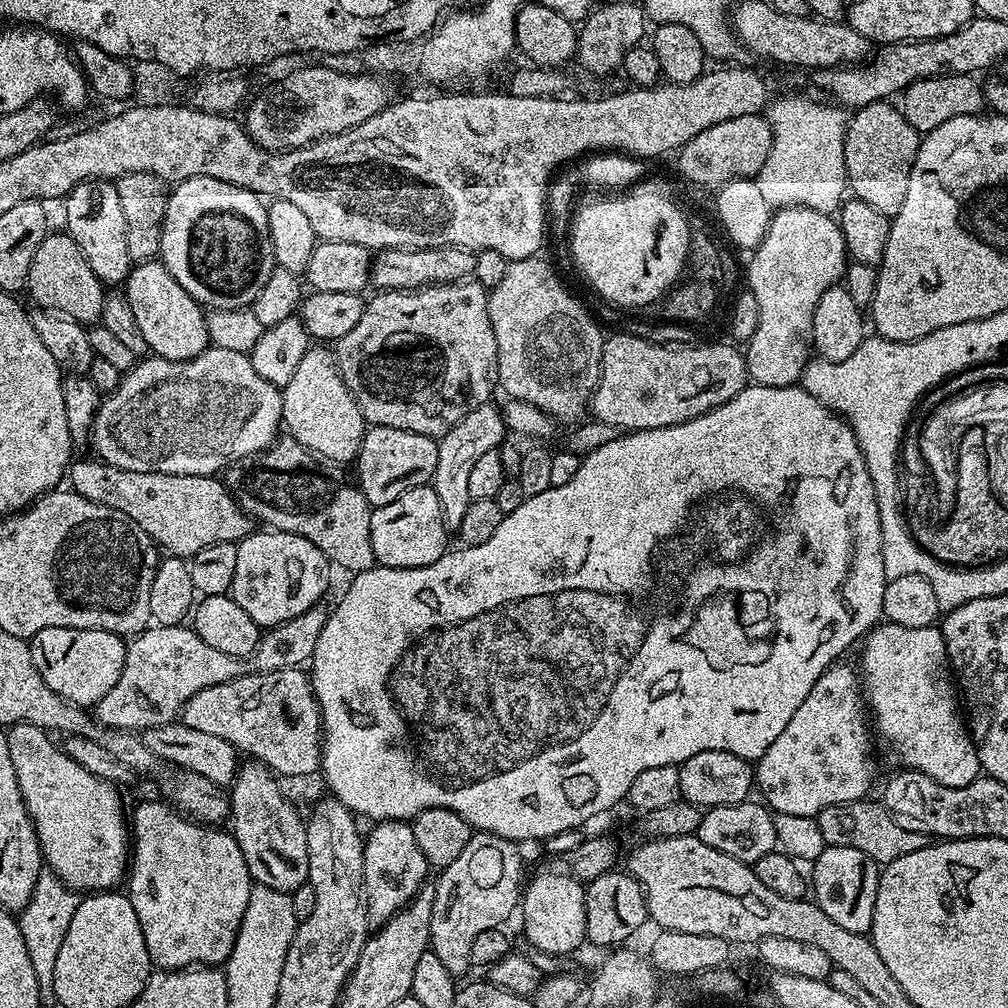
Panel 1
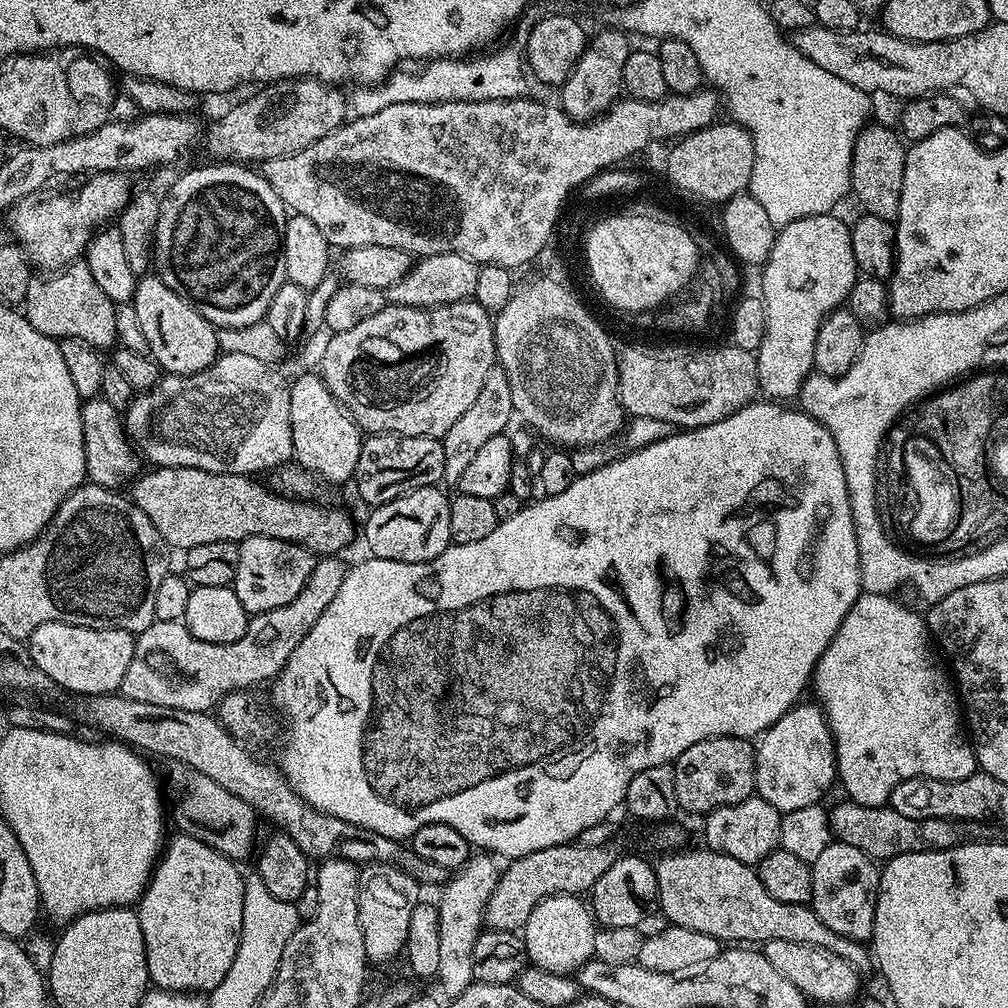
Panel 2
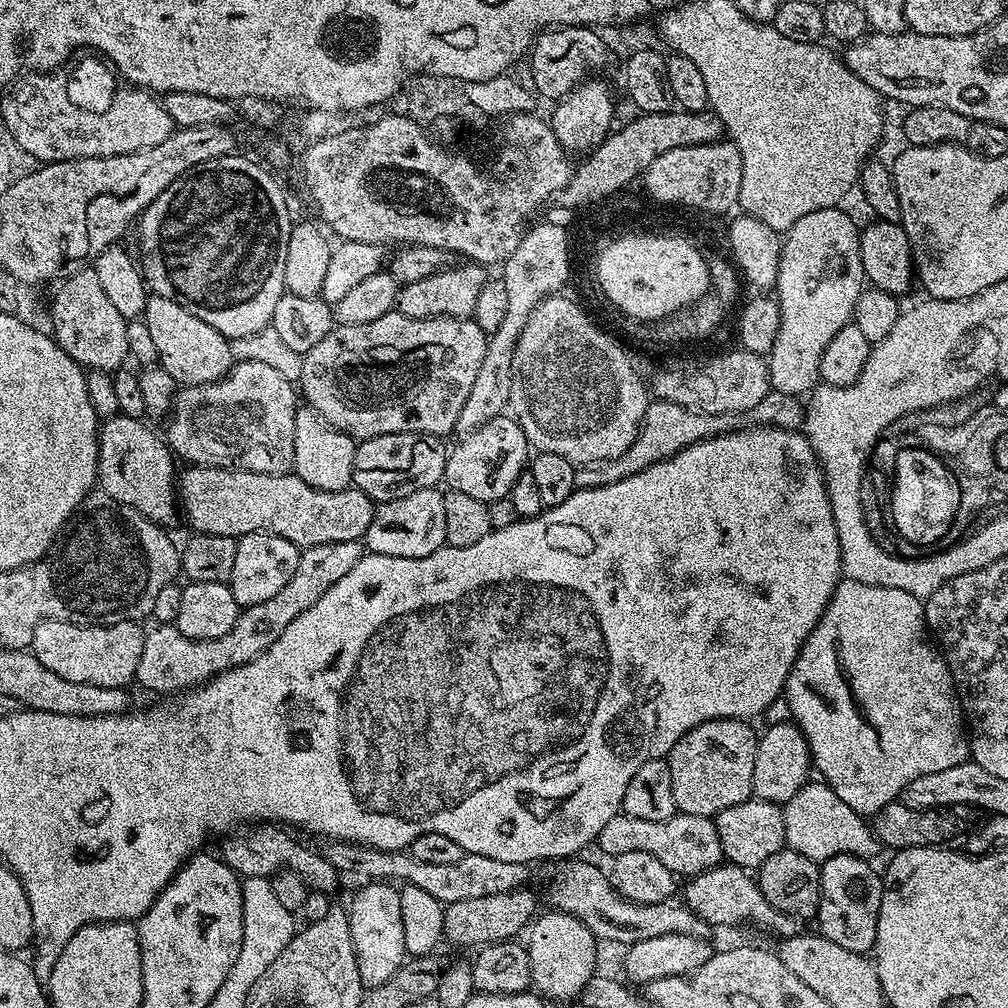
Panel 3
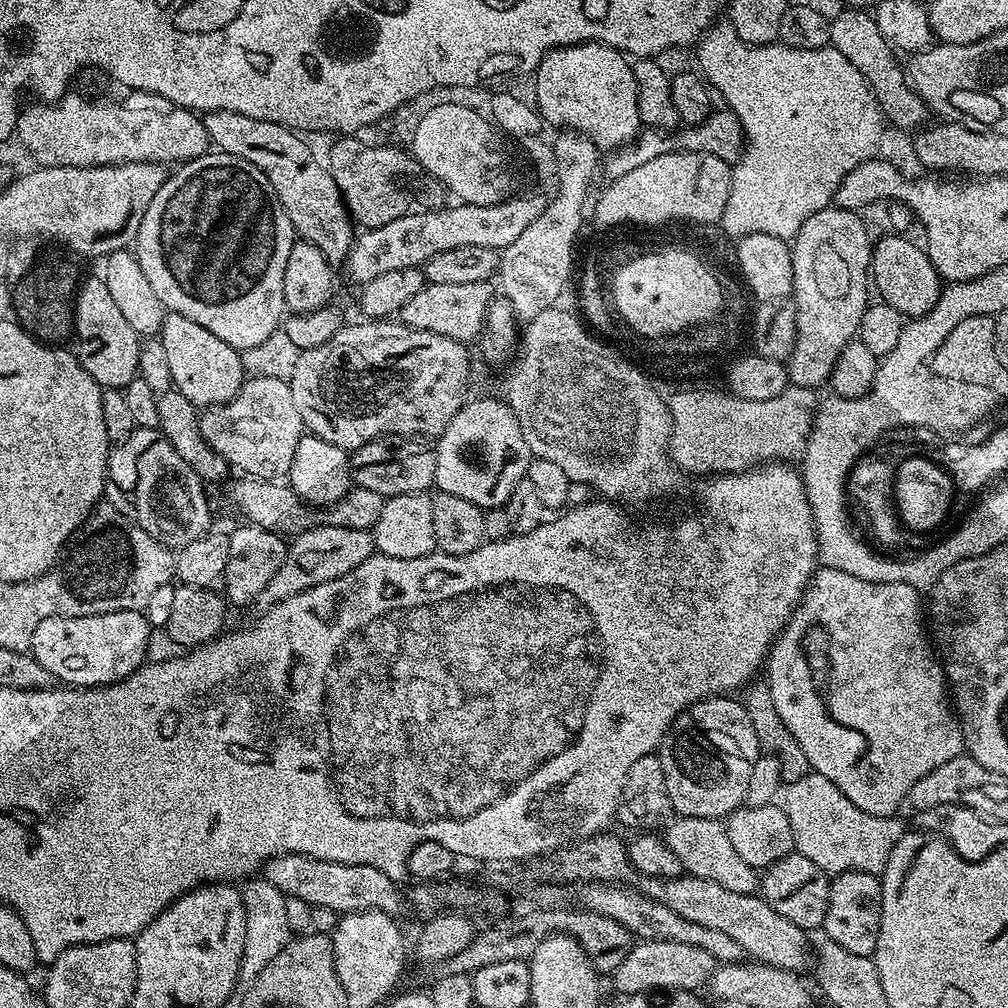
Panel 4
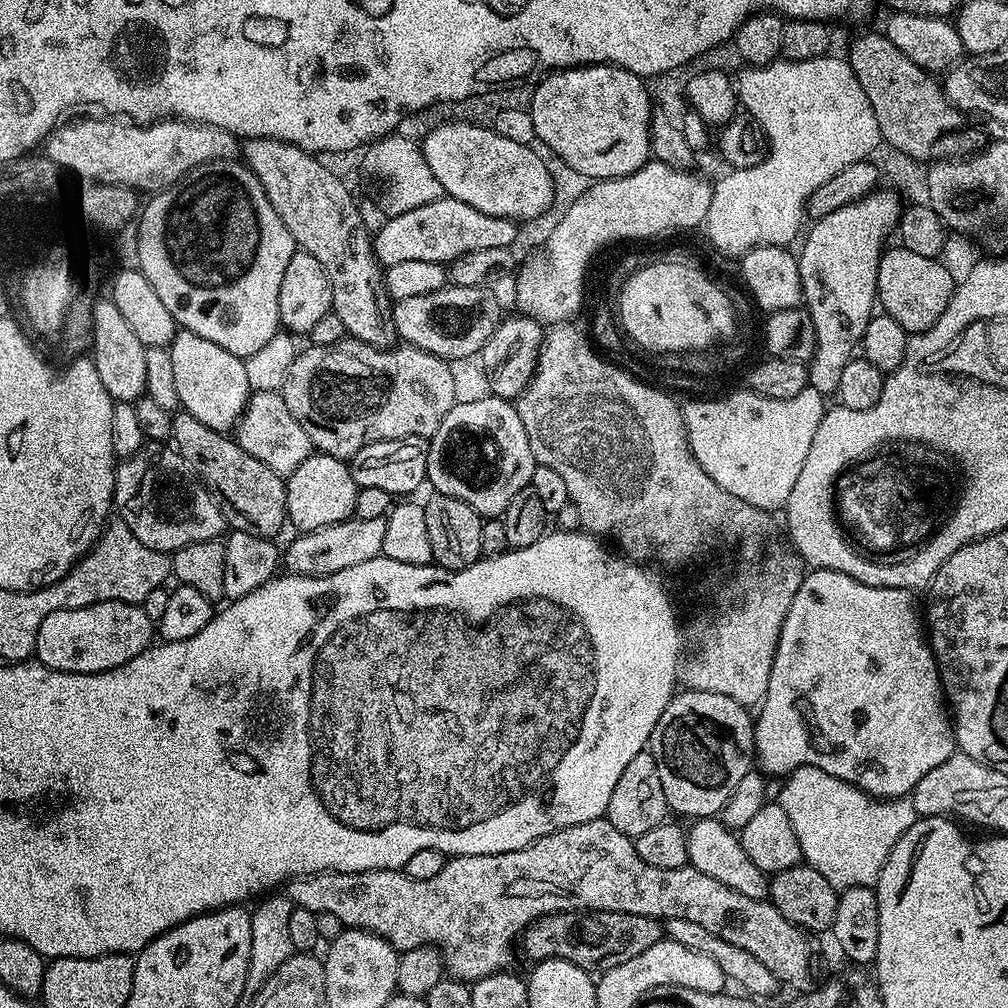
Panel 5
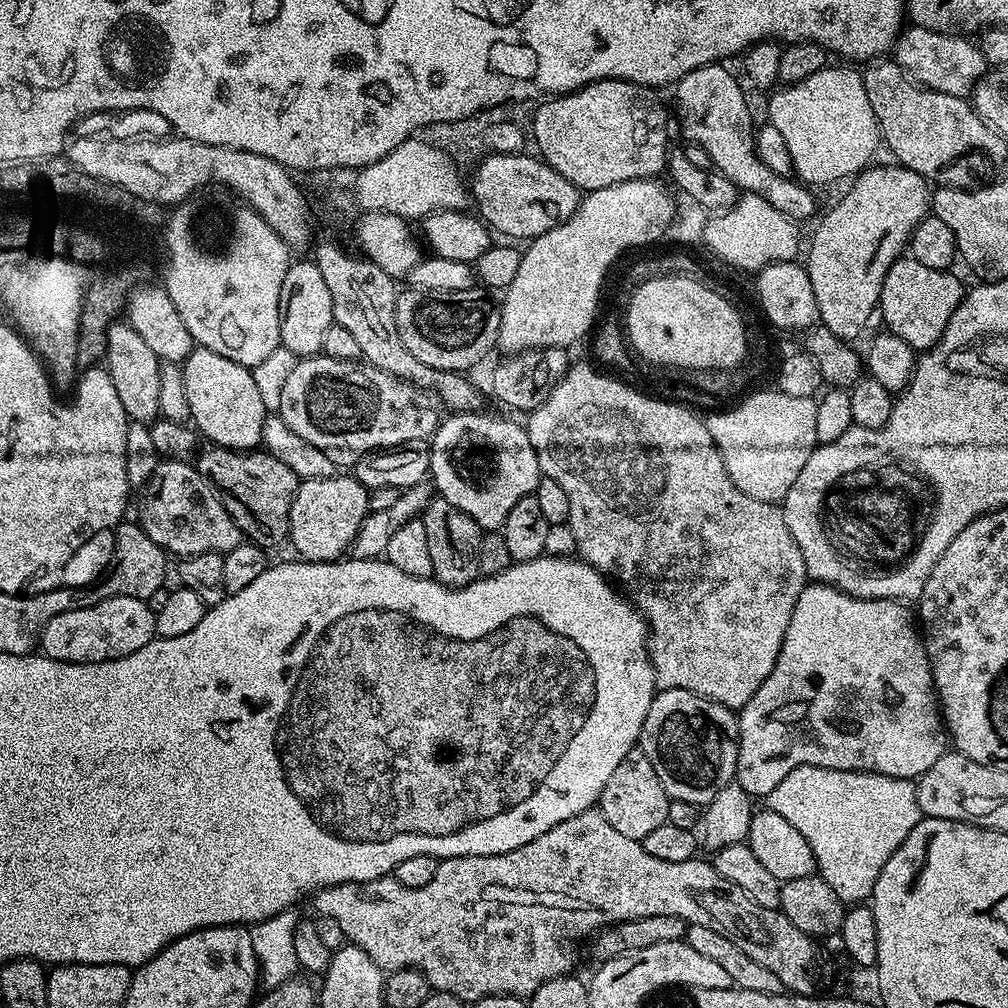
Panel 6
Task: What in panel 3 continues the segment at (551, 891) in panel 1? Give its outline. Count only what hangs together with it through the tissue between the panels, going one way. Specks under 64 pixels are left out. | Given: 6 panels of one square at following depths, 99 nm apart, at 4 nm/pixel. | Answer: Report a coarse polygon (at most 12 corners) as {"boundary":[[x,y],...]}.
{"boundary":[[555,910],[527,933],[532,988],[575,1001],[595,970],[596,936]]}

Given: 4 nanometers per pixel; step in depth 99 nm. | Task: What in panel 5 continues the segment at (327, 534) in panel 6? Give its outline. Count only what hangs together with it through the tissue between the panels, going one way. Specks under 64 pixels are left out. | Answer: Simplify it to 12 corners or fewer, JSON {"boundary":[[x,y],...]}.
{"boundary":[[313,454],[286,477],[287,523],[313,532],[349,519],[352,469]]}

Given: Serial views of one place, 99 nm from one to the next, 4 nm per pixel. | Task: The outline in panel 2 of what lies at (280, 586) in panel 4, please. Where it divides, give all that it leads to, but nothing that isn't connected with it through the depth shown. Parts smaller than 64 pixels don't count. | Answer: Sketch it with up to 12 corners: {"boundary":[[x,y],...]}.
{"boundary":[[317,559],[294,602],[255,613],[238,642],[155,620],[119,695],[208,712],[271,681],[346,564]]}

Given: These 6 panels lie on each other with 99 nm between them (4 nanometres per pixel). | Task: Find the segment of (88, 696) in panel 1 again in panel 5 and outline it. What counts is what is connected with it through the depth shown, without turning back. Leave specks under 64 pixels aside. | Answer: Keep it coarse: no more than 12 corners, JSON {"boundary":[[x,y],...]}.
{"boundary":[[141,605],[54,610],[34,656],[54,670],[105,672],[154,640]]}

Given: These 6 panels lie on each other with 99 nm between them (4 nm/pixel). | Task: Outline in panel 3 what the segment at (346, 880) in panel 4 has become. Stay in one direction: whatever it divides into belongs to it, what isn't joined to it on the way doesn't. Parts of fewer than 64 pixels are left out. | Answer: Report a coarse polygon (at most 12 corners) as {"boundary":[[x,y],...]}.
{"boundary":[[256,822],[223,837],[222,859],[241,877],[283,870],[313,892],[342,880],[291,831]]}

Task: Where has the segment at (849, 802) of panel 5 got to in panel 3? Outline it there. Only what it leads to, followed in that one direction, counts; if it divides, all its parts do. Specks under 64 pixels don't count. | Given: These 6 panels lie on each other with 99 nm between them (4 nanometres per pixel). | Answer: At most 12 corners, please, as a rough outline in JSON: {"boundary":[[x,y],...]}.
{"boundary":[[829,784],[783,805],[785,845],[823,862],[872,858],[871,825]]}

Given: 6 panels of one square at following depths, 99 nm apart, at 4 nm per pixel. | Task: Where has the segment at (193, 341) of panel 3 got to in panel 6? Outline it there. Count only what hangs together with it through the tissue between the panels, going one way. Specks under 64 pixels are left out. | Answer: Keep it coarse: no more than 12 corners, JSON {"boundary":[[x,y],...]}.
{"boundary":[[199,346],[182,367],[190,420],[255,449],[266,409],[252,370]]}

